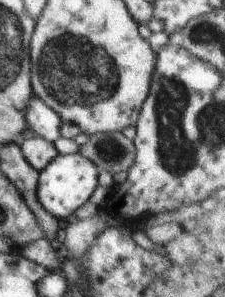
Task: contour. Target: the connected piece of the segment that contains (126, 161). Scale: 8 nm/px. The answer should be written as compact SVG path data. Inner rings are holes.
M119 131L92 134L79 152L95 163L99 172L107 170L112 175L131 168L136 157L134 141Z

